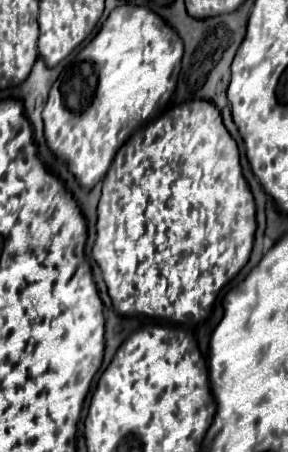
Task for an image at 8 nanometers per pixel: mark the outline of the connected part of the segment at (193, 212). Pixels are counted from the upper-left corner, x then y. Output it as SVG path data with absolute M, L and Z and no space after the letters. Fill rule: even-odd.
M189 100L173 110L167 110L159 120L155 120L149 126L139 128L117 152L107 176L103 178L103 194L99 200L99 208L97 208L97 240L93 246L93 258L97 260L105 284L109 288L109 296L113 300L113 308L123 314L123 316L137 316L137 314L145 314L151 318L167 318L175 324L195 324L201 322L209 316L211 306L217 298L217 294L221 292L221 288L237 276L237 272L247 264L249 254L251 254L251 246L253 246L253 236L255 236L255 200L253 194L243 178L241 172L241 164L239 164L239 150L237 150L237 142L231 138L231 134L227 132L227 128L223 126L221 120L221 112L217 110L215 104L207 102L207 100Z

